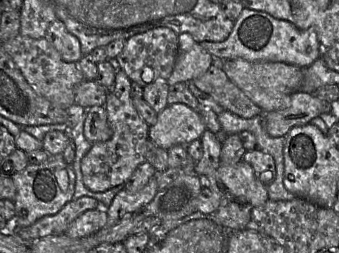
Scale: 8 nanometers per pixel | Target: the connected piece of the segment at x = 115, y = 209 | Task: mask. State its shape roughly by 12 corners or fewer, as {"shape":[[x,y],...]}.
{"shape":[[152,177],[139,191],[120,191],[109,207],[105,227],[150,203],[158,191]]}

